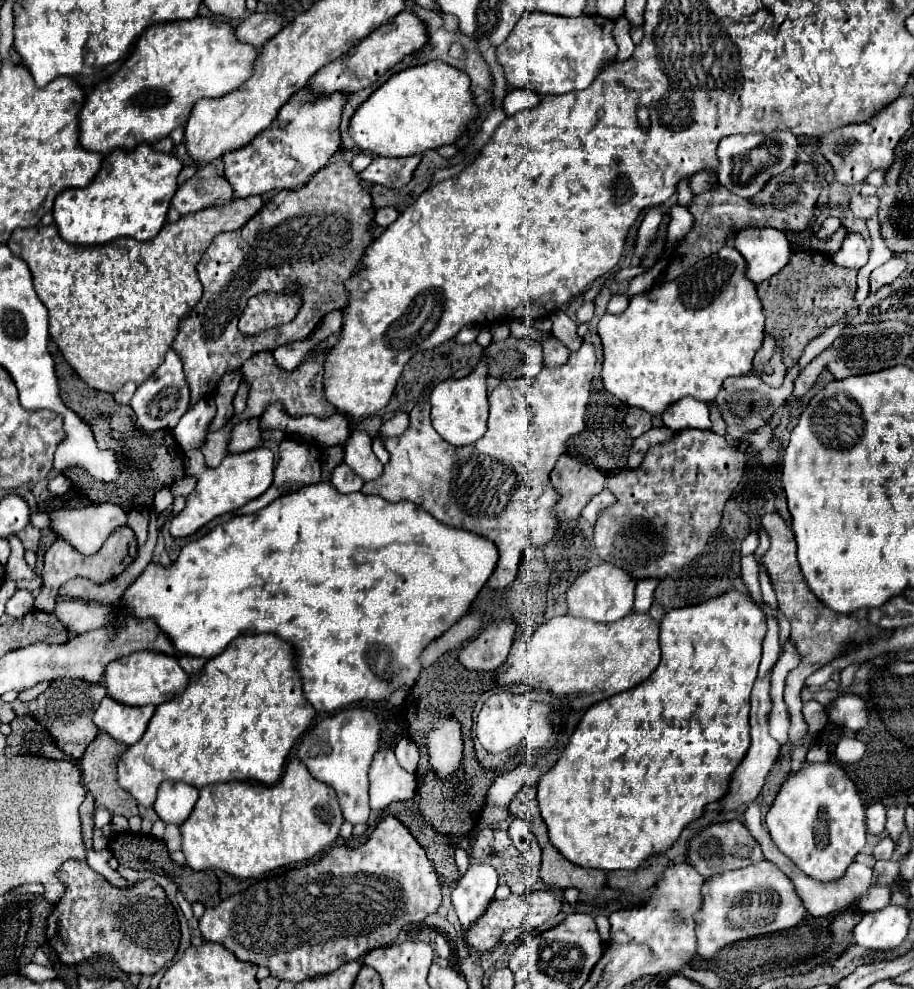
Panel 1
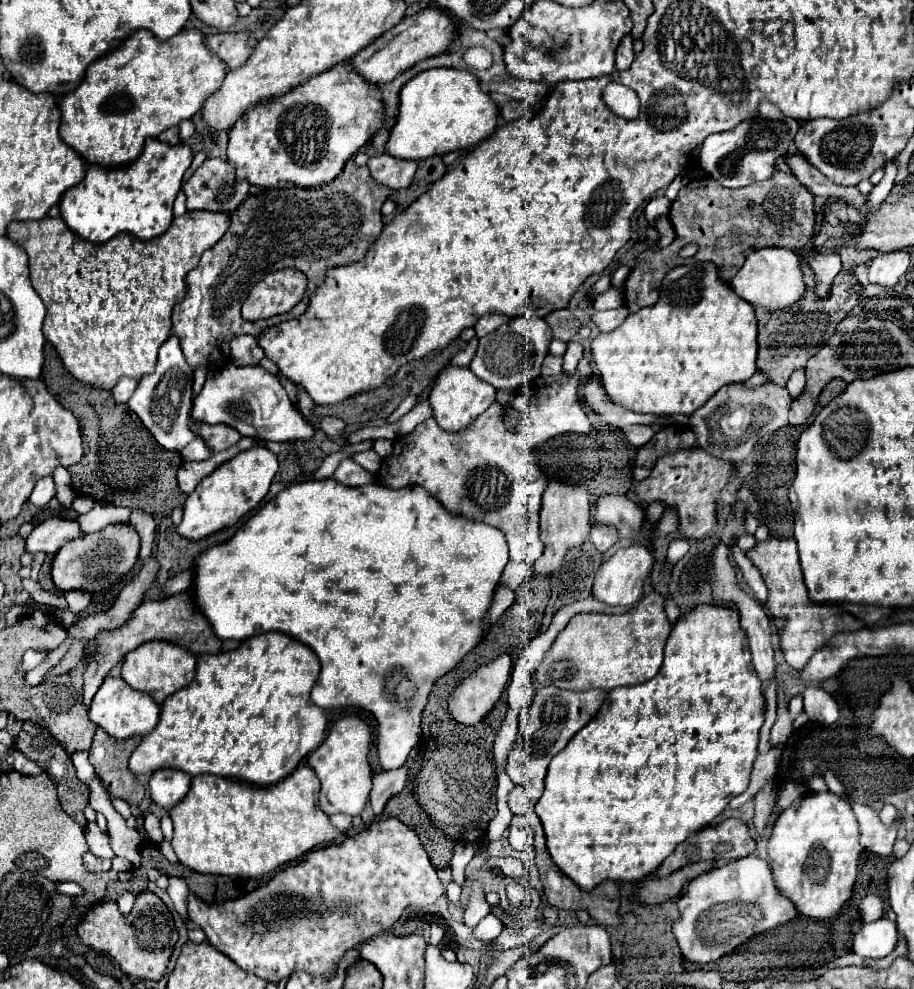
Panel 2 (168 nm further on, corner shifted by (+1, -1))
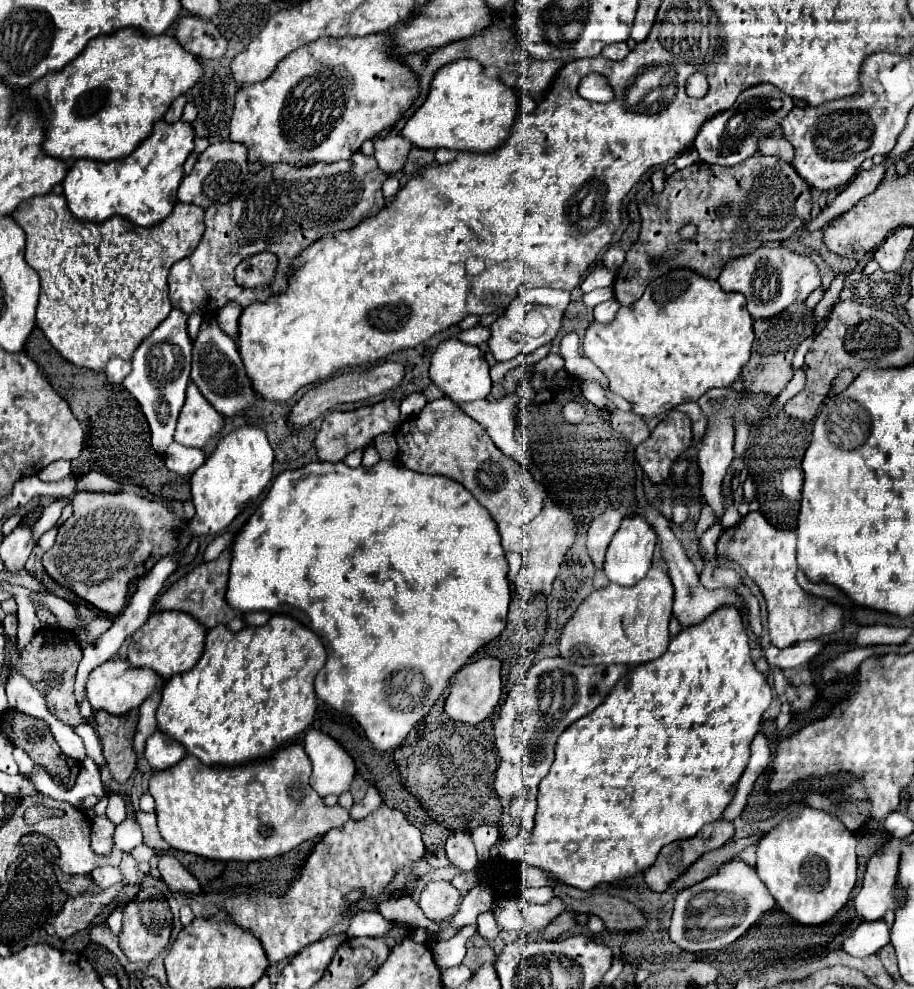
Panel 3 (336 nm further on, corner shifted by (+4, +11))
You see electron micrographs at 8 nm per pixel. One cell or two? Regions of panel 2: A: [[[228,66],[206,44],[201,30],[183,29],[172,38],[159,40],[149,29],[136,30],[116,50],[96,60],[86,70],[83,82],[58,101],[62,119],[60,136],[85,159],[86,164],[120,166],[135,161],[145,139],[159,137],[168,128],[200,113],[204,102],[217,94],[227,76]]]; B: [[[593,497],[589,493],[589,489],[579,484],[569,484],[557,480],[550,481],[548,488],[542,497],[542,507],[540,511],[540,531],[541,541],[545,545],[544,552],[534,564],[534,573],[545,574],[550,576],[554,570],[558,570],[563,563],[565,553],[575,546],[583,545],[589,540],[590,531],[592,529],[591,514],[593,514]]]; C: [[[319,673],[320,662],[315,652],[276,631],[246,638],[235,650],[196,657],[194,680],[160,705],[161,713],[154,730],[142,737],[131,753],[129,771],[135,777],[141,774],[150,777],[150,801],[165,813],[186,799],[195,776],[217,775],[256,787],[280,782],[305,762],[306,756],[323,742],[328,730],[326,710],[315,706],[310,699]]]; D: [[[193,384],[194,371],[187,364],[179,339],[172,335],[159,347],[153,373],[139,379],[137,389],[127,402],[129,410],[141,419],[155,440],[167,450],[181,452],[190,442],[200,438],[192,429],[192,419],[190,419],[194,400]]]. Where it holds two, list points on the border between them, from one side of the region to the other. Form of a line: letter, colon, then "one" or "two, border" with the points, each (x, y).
A: one
B: one
C: two, border (149, 776), (155, 771), (164, 769), (184, 771), (192, 776)
D: one

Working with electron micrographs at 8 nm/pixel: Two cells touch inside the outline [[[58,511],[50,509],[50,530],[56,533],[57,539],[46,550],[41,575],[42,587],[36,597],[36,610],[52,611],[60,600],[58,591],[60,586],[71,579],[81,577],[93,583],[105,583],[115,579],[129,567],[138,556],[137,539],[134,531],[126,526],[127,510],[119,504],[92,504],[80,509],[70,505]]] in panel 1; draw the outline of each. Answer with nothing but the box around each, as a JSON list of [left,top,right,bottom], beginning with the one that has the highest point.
[[49,502,127,556],[36,526,138,611]]

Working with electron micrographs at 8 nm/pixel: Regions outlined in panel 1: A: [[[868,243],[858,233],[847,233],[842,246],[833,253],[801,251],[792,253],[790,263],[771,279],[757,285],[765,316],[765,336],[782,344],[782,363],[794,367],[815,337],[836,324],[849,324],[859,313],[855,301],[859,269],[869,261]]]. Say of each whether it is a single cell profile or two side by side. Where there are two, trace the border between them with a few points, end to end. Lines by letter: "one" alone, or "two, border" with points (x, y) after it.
A: two, border (830, 253), (831, 260), (835, 264), (858, 270)

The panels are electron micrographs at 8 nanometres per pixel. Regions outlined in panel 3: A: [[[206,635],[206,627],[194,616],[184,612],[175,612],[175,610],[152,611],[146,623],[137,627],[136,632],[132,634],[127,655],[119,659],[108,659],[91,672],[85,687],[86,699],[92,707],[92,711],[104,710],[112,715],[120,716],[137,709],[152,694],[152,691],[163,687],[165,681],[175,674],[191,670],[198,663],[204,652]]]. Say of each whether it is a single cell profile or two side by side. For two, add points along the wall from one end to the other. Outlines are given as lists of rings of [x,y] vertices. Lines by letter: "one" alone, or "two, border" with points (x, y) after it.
A: two, border (125, 657), (134, 666), (147, 667), (155, 671), (164, 681)

